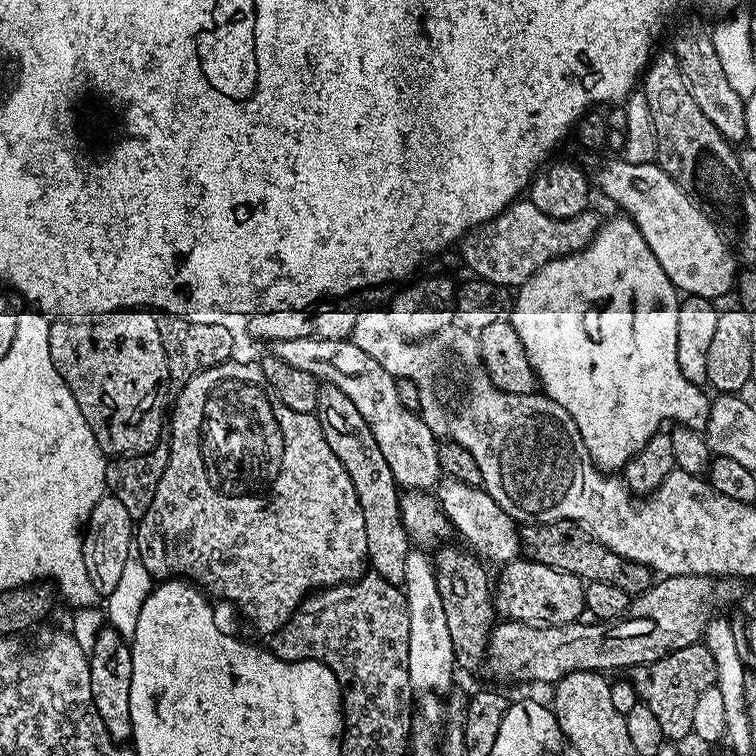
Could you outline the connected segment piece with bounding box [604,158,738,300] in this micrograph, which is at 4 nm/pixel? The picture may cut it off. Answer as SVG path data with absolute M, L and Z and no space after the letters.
M623 158L615 160L618 161L610 163L604 172L604 192L638 226L651 253L677 291L716 300L731 286L733 289L738 276L738 261L716 224L659 164L632 164Z

